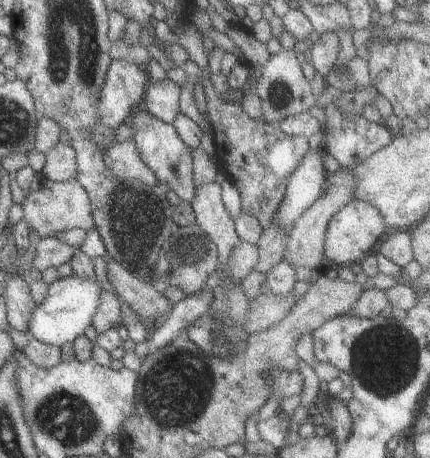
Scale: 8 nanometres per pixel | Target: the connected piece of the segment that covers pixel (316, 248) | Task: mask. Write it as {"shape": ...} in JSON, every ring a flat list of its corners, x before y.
{"shape":[[340,167,332,174,326,173,325,186,319,197,294,221,287,232,283,259,294,268,302,266,309,270,321,270,327,264,323,255,324,233,331,216,340,210,350,199,354,188,354,175,347,167]]}

